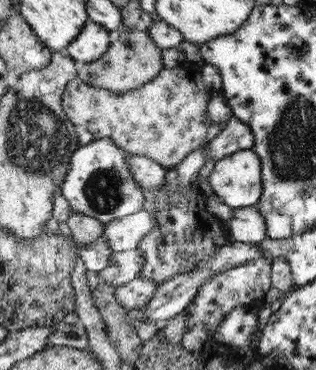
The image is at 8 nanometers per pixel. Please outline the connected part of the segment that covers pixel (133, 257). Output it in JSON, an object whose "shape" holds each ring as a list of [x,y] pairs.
{"shape":[[[141,250],[115,252],[110,266],[100,271],[100,276],[103,280],[121,287],[139,277],[144,263],[145,258]]]}

